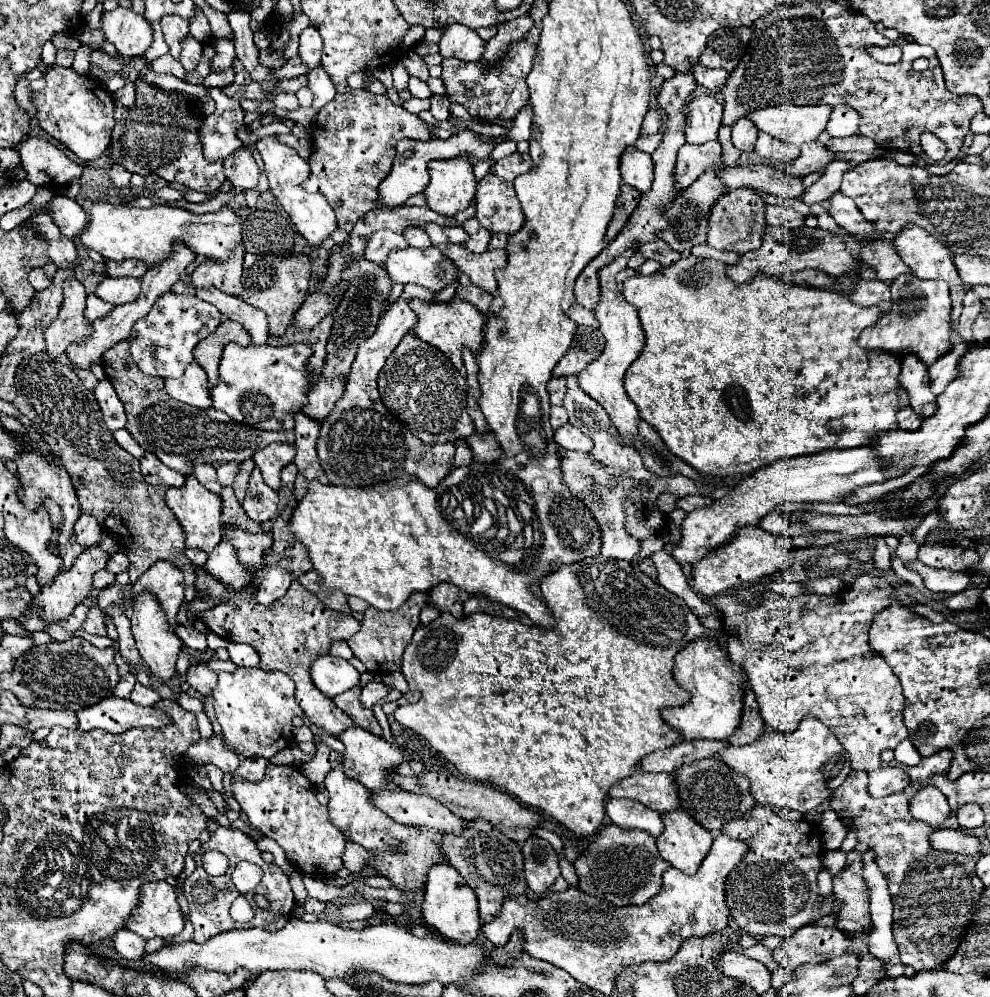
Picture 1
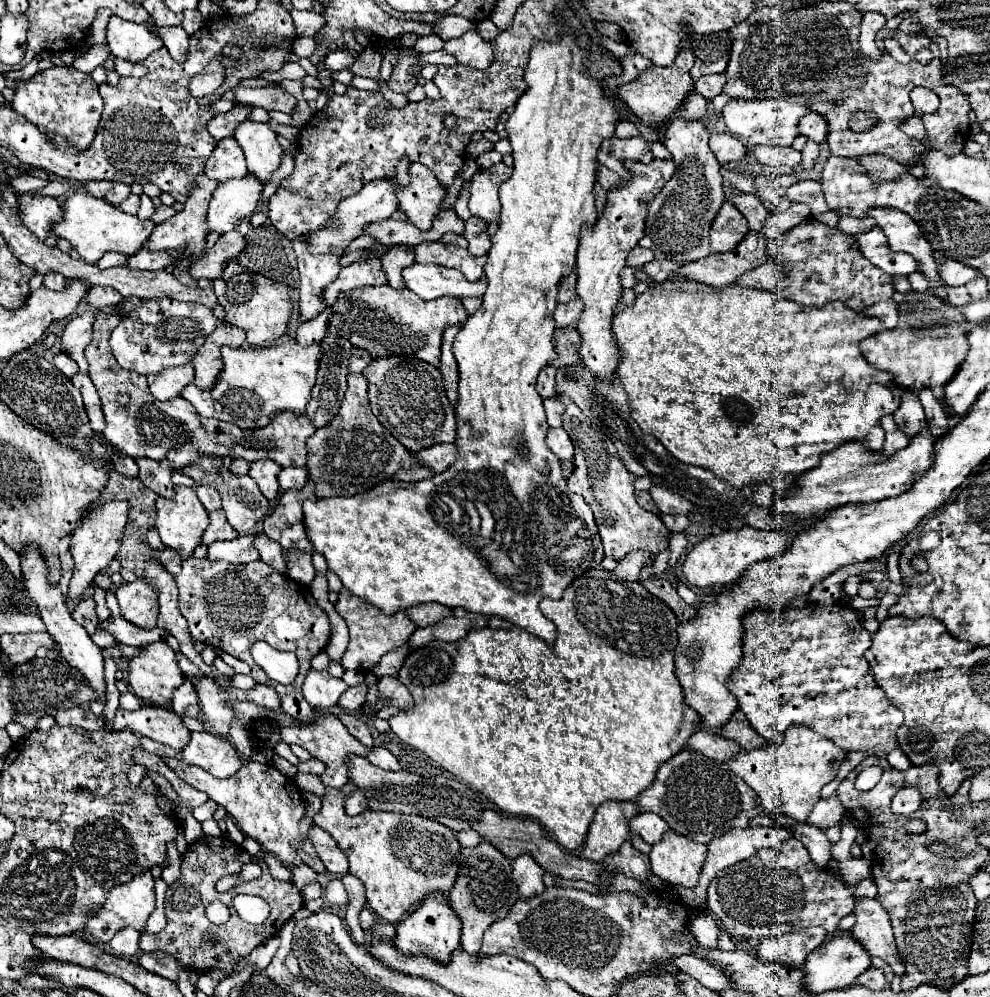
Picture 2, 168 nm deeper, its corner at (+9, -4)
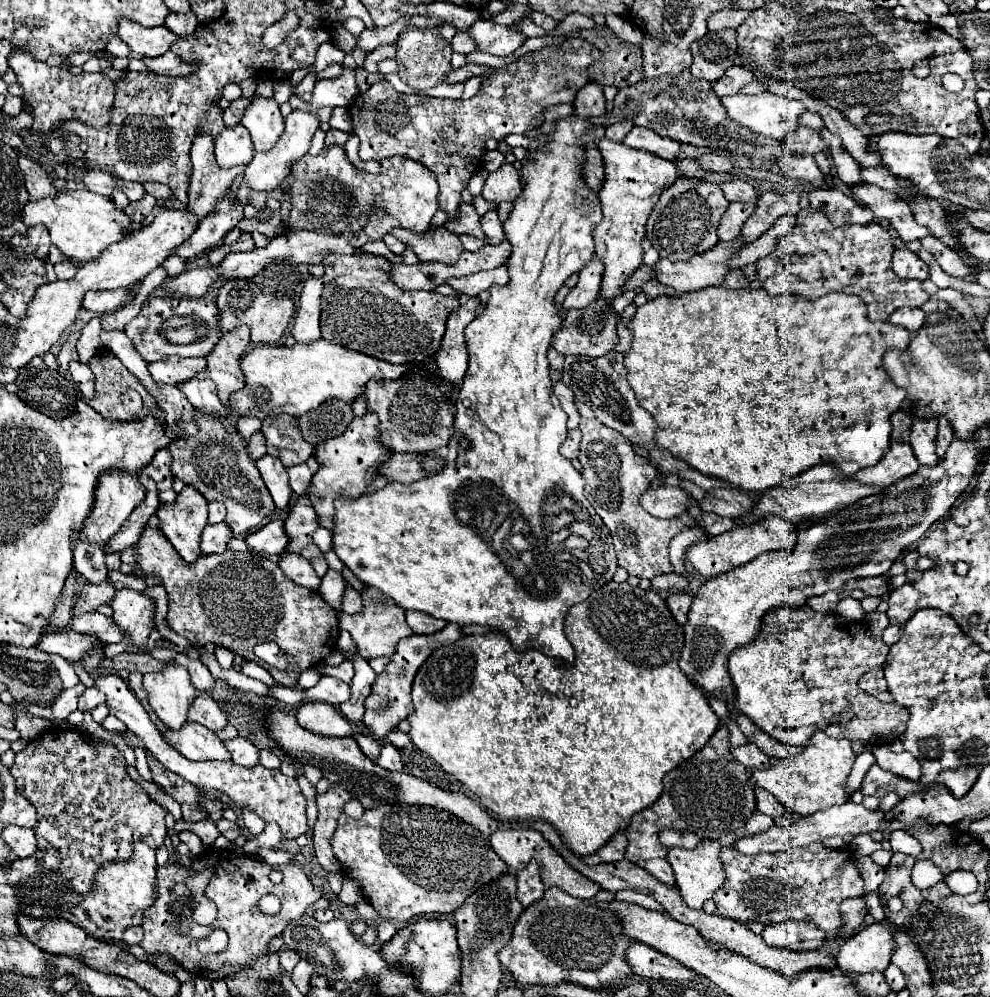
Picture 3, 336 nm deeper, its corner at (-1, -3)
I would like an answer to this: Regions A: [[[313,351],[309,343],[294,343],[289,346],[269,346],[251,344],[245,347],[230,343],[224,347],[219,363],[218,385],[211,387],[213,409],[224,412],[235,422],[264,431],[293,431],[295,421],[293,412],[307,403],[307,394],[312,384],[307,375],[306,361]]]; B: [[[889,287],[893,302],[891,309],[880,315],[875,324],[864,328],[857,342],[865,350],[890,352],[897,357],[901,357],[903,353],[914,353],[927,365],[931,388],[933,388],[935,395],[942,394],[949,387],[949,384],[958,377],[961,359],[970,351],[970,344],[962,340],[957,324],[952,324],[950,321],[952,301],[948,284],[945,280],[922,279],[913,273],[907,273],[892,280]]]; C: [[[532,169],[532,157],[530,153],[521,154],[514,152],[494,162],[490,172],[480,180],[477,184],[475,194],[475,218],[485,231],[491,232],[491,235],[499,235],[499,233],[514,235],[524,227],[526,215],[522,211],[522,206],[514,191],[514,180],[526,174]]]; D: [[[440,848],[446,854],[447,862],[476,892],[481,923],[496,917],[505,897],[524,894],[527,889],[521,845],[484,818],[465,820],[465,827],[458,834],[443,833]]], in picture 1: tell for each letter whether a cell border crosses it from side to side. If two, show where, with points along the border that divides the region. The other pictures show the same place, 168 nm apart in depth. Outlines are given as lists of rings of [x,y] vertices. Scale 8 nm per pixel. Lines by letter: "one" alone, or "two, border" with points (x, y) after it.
A: one
B: two, border (953, 324), (950, 329), (950, 345), (933, 362), (927, 365)
C: one
D: one

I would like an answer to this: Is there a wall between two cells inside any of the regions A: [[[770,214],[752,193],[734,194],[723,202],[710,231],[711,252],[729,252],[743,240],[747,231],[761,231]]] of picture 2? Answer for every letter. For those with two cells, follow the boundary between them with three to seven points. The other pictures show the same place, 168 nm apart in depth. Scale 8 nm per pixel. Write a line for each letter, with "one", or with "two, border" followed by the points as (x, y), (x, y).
A: two, border (727, 200), (745, 218), (749, 228)

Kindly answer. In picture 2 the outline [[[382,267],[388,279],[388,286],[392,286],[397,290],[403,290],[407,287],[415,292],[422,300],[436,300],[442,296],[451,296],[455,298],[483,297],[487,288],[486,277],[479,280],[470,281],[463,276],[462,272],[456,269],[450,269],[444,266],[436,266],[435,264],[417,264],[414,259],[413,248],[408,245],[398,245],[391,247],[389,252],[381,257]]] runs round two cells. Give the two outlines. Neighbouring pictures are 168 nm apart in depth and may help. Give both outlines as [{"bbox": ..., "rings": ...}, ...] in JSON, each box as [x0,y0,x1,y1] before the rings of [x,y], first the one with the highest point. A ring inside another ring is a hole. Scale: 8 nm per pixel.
[{"bbox":[380,245,415,290],"rings":[[[408,245],[393,246],[380,260],[388,279],[388,286],[397,290],[405,289],[402,271],[415,263],[413,248]]]},{"bbox":[402,264,487,300],"rings":[[[417,264],[402,271],[406,287],[422,300],[436,300],[442,296],[455,298],[483,297],[487,288],[486,277],[470,281],[462,272],[435,264]]]}]

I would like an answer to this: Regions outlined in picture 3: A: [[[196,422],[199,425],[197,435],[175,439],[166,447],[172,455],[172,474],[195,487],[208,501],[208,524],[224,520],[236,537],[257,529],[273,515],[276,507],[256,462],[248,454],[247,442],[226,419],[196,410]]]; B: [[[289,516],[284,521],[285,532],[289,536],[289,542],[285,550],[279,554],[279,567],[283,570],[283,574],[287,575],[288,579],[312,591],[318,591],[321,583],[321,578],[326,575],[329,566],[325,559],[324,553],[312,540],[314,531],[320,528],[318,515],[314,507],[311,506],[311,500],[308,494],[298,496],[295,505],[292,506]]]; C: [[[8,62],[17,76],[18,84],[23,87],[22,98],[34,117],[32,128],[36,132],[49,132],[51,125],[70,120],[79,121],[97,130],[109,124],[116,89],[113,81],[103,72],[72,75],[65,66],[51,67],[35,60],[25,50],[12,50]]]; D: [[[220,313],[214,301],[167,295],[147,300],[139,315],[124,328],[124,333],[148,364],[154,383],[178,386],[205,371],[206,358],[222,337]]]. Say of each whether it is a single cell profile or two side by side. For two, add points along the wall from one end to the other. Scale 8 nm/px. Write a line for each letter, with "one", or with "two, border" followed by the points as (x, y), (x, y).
A: two, border (208, 502), (218, 499), (223, 504), (226, 509), (224, 520)
B: two, border (286, 548), (292, 553), (300, 554), (320, 578)
C: one
D: two, border (205, 358), (168, 356), (148, 364)

